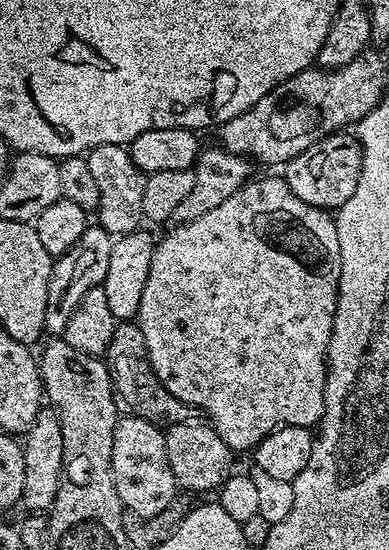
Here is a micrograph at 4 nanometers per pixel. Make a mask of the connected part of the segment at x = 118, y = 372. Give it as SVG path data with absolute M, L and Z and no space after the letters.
M118 322L111 334L111 342L103 357L109 367L109 377L117 397L118 413L143 418L164 430L171 426L190 423L190 405L185 404L175 394L171 394L159 382L147 354L147 342L143 342L143 330L136 322Z

